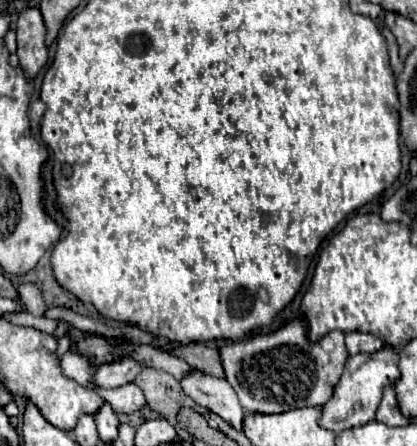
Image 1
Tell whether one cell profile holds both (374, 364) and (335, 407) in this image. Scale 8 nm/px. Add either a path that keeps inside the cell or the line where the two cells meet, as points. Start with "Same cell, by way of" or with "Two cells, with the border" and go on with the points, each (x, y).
Same cell, by way of (369, 385)

